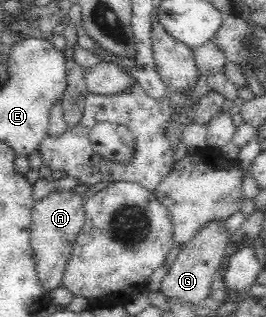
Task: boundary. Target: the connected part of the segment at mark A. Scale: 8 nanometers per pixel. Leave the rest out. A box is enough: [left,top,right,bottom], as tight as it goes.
[30,190,84,296]

